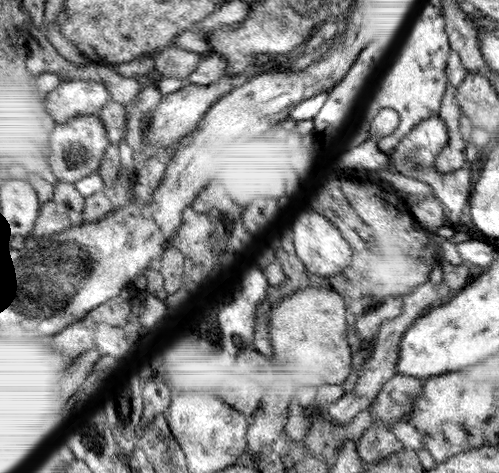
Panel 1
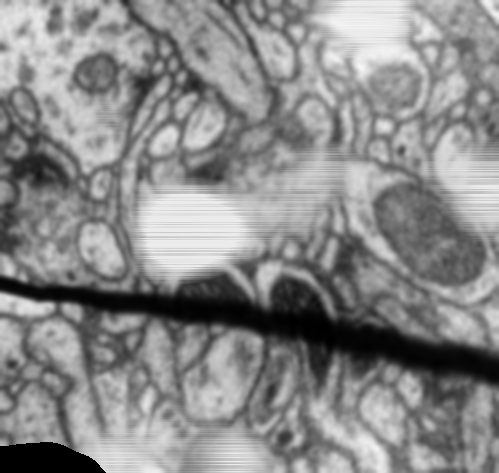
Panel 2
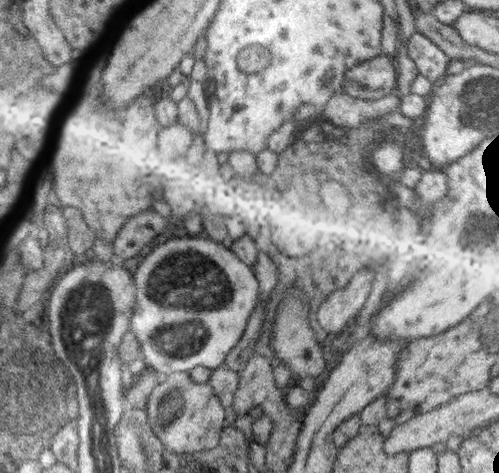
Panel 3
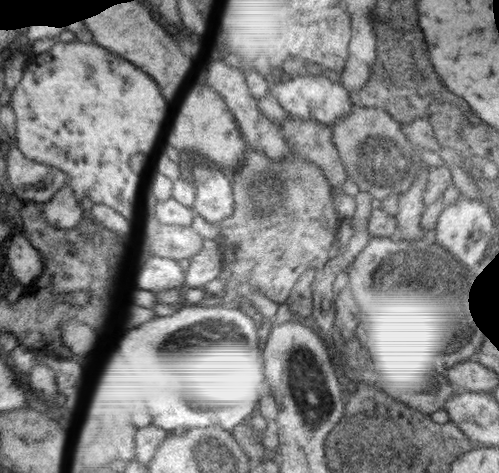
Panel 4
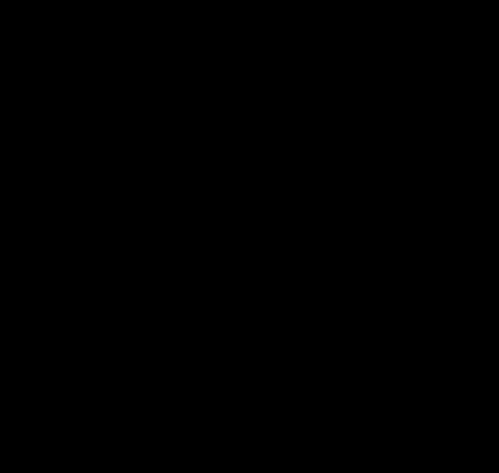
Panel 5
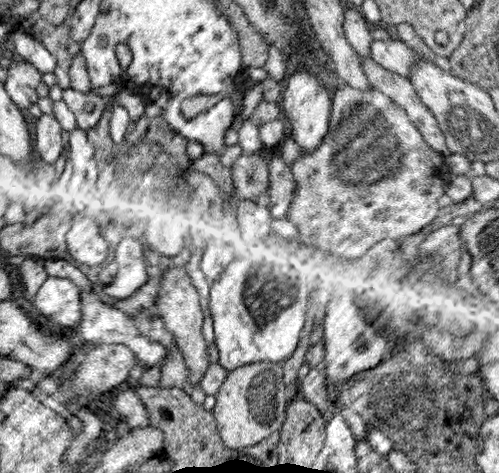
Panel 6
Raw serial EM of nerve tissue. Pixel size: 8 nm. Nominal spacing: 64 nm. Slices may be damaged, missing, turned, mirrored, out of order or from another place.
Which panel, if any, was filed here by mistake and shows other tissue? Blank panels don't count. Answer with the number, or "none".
none

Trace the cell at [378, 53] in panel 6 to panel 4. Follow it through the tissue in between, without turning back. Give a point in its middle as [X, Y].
[318, 99]

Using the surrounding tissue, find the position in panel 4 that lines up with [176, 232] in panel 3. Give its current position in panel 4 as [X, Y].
[217, 298]

